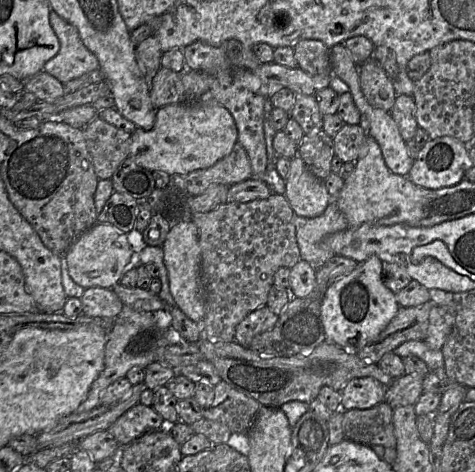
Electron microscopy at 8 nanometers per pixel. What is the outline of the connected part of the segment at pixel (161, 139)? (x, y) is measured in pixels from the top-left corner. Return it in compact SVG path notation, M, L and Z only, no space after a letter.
M210 95L194 102L178 102L163 106L156 111L155 124L150 131L135 128L130 136L129 157L139 166L153 172L163 171L172 176L207 169L227 156L238 141L238 130L233 116Z

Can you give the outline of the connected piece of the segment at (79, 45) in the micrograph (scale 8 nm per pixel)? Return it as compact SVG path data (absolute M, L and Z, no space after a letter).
M52 9L49 12L49 22L59 40L60 48L57 54L44 64L43 71L65 84L99 68L98 59L83 44L72 24Z

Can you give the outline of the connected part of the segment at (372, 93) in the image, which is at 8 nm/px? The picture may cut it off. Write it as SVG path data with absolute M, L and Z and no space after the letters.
M373 57L359 66L360 87L368 103L391 113L397 94L385 69Z

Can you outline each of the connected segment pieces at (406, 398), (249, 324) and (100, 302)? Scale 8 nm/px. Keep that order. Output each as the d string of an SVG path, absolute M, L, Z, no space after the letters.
M405 374L394 379L387 387L385 401L393 409L400 406L413 405L423 394L423 380L425 376L418 374Z
M267 306L249 313L236 327L235 341L242 347L249 348L253 338L273 329L278 316Z
M86 288L81 299L82 314L101 319L115 319L125 304L112 288Z

